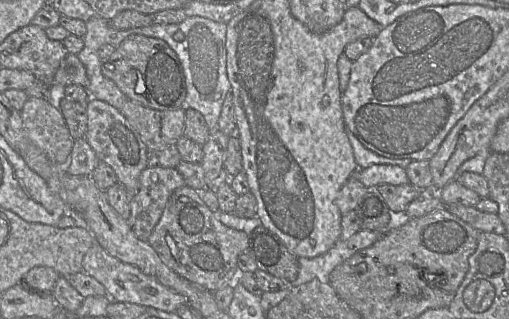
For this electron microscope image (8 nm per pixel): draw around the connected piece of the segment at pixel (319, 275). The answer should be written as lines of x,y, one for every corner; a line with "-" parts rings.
338,240
330,250
322,255
314,258
298,257
299,273
291,286
299,286
313,279
329,283
332,270
354,253
355,251
349,249
344,241

